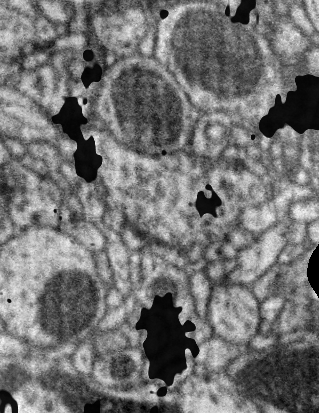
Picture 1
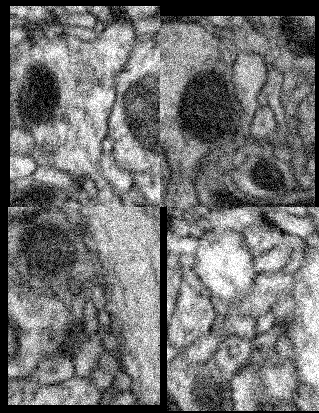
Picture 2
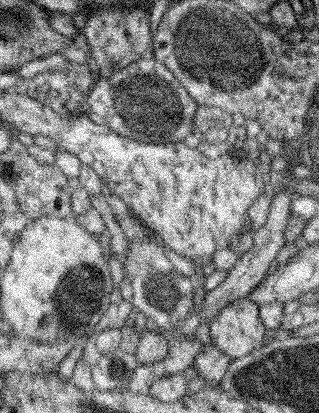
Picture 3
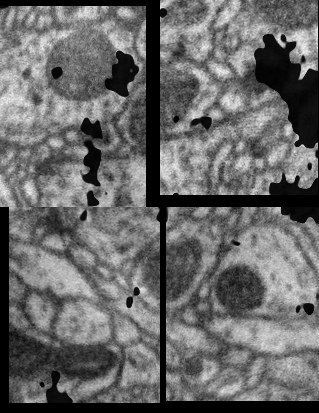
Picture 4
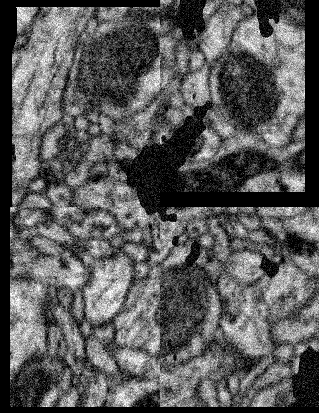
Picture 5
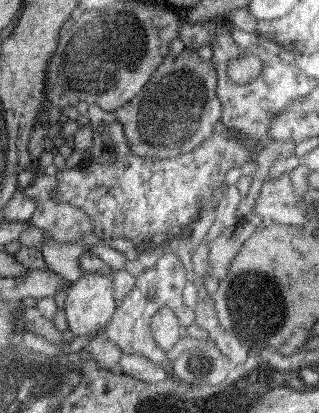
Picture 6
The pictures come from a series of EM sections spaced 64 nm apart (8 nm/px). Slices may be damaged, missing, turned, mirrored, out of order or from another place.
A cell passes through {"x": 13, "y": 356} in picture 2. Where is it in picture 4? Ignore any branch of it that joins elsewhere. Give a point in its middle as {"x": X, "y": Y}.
{"x": 170, "y": 101}

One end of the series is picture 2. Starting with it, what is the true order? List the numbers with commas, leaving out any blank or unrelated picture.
2, 5, 6, 1, 3, 4

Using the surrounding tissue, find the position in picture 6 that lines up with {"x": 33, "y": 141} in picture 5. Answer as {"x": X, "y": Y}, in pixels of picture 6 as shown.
{"x": 28, "y": 131}

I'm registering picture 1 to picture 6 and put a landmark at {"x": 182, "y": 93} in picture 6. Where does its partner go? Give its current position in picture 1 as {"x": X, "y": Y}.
{"x": 136, "y": 93}

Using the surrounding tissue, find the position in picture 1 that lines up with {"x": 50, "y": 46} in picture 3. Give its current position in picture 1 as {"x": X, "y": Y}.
{"x": 55, "y": 39}

